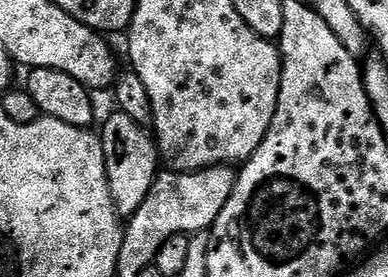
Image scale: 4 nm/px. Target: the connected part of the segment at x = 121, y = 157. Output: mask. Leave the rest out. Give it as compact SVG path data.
M113 114L102 123L100 154L104 161L106 180L114 202L114 210L119 216L129 217L140 208L154 179L159 175L160 156L157 142L152 138L151 132L143 127L143 124L132 121L124 114Z

